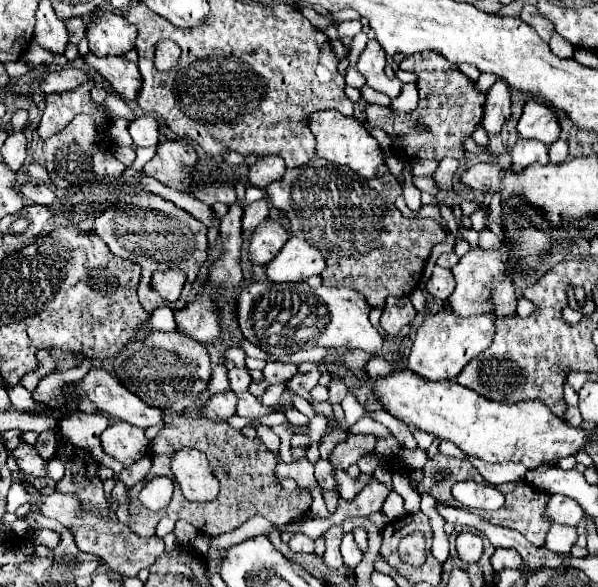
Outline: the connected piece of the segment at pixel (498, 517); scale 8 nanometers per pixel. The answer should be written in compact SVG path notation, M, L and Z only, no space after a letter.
M526 481L498 485L498 491L506 497L506 503L498 511L484 511L482 517L494 525L516 529L532 545L542 547L550 529L550 521L544 521L544 509L550 495L532 489Z

